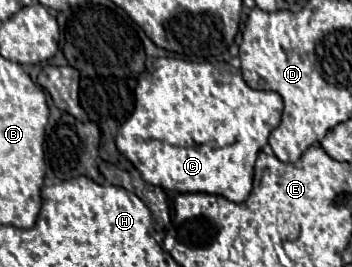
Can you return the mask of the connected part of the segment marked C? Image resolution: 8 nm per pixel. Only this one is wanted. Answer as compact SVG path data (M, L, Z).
M158 58L154 62L154 66L146 72L142 72L142 76L138 78L138 86L136 86L136 106L132 116L120 126L118 136L116 136L116 146L118 150L140 170L142 178L154 186L160 186L164 190L172 190L172 192L204 192L204 194L220 194L230 202L244 202L252 190L252 178L254 178L254 162L258 152L268 144L268 136L274 128L278 128L280 118L282 118L283 101L276 92L262 92L262 90L252 90L246 86L246 82L242 80L240 72L234 70L234 66L226 64L226 62L186 62L186 60L176 60L176 58Z

